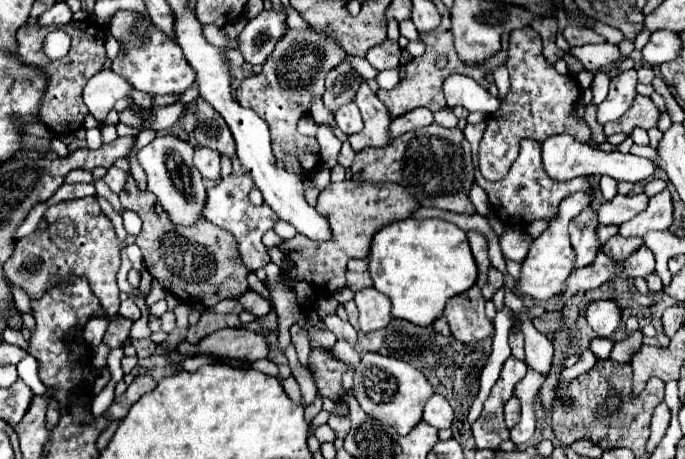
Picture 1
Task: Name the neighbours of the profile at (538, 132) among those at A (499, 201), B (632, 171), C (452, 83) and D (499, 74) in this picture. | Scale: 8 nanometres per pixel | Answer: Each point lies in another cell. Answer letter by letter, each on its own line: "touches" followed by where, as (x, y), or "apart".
A: touches (513, 161)
B: touches (567, 134)
C: touches (498, 107)
D: touches (508, 81)

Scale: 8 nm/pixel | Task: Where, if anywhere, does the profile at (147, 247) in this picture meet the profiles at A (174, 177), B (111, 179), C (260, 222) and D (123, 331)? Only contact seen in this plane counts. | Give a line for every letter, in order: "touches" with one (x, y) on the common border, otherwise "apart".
A: touches (167, 211)
B: touches (124, 184)
C: touches (233, 239)
D: apart

